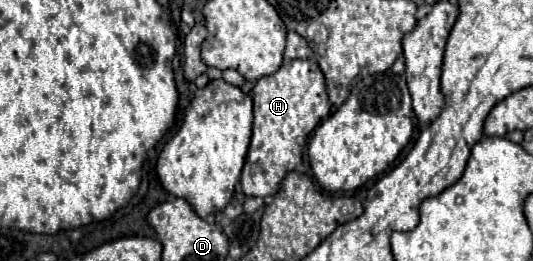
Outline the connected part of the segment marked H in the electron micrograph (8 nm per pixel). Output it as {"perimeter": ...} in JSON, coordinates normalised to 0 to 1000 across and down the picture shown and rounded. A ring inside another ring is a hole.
{"perimeter":[[[533,230],[522,276],[495,291],[473,345],[477,498],[454,651],[454,728],[462,751],[514,751],[529,682],[563,621],[582,506],[619,437],[608,284],[593,230]]]}

